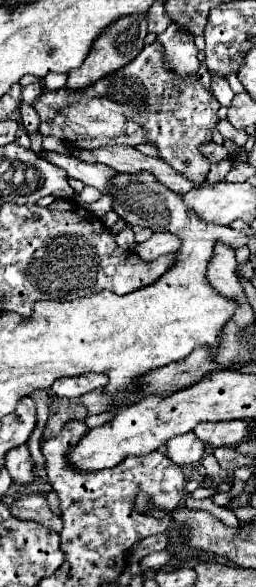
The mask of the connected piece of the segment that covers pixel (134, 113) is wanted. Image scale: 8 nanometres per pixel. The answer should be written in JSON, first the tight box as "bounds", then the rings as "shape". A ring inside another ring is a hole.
{"bounds":[35,43,219,187],"shape":[[[157,43],[147,45],[127,67],[99,79],[87,87],[87,91],[45,91],[43,97],[35,101],[35,109],[41,117],[41,135],[55,135],[77,149],[153,143],[159,147],[161,157],[193,179],[197,187],[207,177],[209,161],[199,147],[213,139],[213,129],[219,119],[217,99],[211,91],[201,87],[195,75],[179,77],[165,71]]]}

